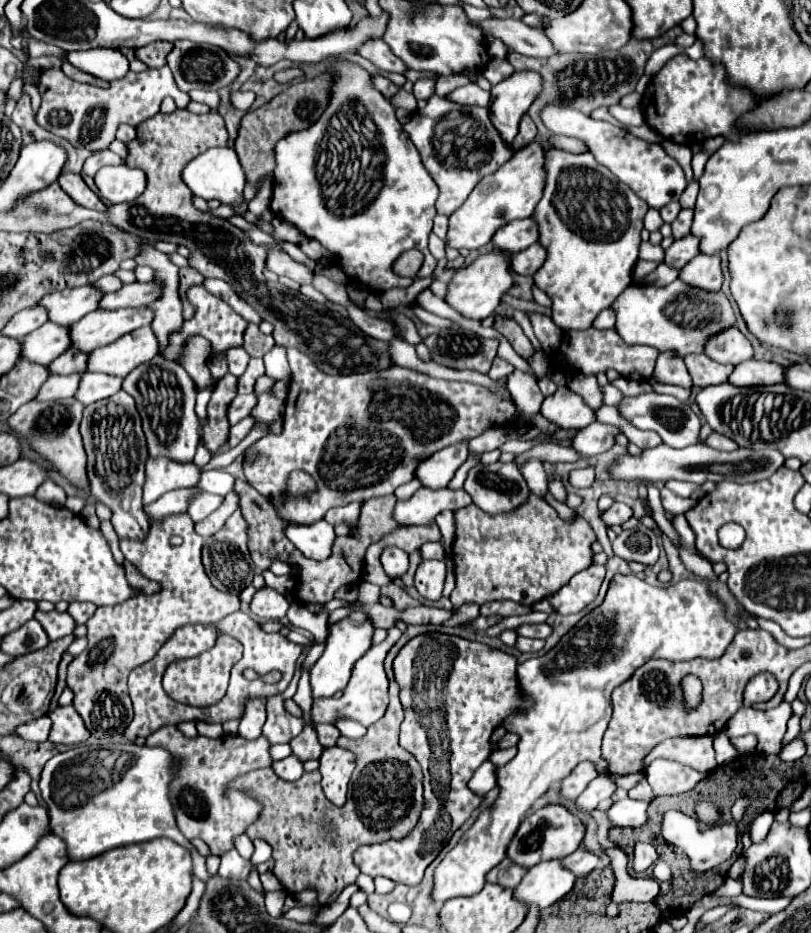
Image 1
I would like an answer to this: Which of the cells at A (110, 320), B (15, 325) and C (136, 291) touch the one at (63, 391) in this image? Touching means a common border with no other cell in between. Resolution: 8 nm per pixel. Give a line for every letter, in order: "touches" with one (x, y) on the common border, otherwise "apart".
A: apart
B: apart
C: apart

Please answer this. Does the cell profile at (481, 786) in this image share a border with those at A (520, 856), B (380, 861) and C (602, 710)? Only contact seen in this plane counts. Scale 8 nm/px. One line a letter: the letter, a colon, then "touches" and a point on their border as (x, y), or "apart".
A: apart
B: touches (472, 776)
C: touches (496, 776)

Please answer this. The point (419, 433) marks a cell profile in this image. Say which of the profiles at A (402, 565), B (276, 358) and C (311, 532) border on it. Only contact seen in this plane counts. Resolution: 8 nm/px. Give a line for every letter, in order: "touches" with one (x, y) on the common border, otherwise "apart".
A: apart
B: touches (288, 364)
C: touches (306, 524)

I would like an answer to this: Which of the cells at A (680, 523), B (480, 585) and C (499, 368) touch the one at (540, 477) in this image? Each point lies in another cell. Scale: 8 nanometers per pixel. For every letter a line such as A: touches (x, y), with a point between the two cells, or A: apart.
A: apart
B: touches (538, 496)
C: apart

